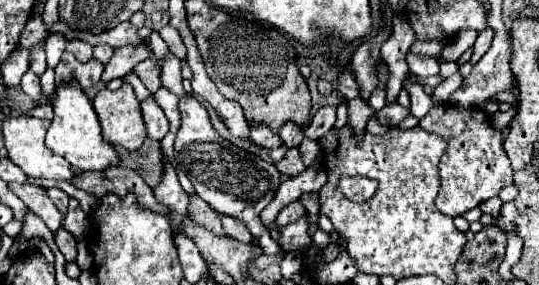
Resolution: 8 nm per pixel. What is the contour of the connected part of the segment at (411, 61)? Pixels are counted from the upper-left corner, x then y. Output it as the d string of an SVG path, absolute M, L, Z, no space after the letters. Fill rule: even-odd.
M408 53L406 61L408 61L410 71L412 71L414 75L418 75L418 77L432 77L432 75L436 75L436 73L440 71L438 61L432 59L432 57L420 57L420 55Z

